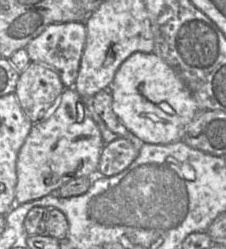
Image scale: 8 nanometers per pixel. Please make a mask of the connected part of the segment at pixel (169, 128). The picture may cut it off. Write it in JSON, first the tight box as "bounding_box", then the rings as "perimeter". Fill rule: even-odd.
{"bounding_box":[111,52,199,145],"perimeter":[[[154,52],[131,54],[116,71],[111,90],[113,111],[127,130],[144,143],[167,145],[181,141],[187,126],[199,111],[196,101],[183,80]]]}

